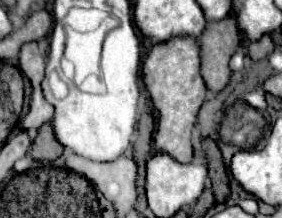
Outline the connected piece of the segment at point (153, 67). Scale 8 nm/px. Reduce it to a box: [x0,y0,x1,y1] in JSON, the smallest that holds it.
[142,37,206,163]

